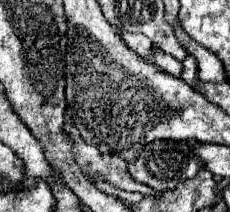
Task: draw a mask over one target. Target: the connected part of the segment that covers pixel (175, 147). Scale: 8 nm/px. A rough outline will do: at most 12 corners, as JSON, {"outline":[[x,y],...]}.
{"outline":[[154,140],[128,172],[156,192],[194,178],[204,162],[188,142]]}

